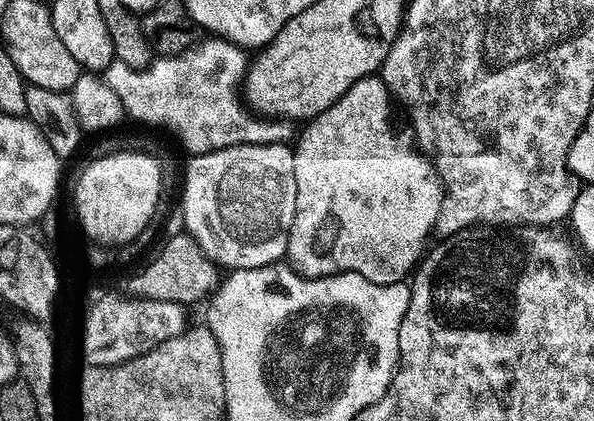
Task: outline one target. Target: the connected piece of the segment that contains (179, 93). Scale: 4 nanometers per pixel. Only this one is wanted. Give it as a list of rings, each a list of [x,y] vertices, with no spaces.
[[[207,36],[204,39],[204,42],[203,39],[196,41],[183,54],[156,57],[143,70],[134,70],[116,60],[102,71],[101,78],[116,93],[127,118],[172,130],[188,155],[208,154],[241,144],[290,143],[290,138],[296,137],[290,121],[260,116],[249,109],[243,98],[239,99],[249,73],[248,51],[226,38]]]

